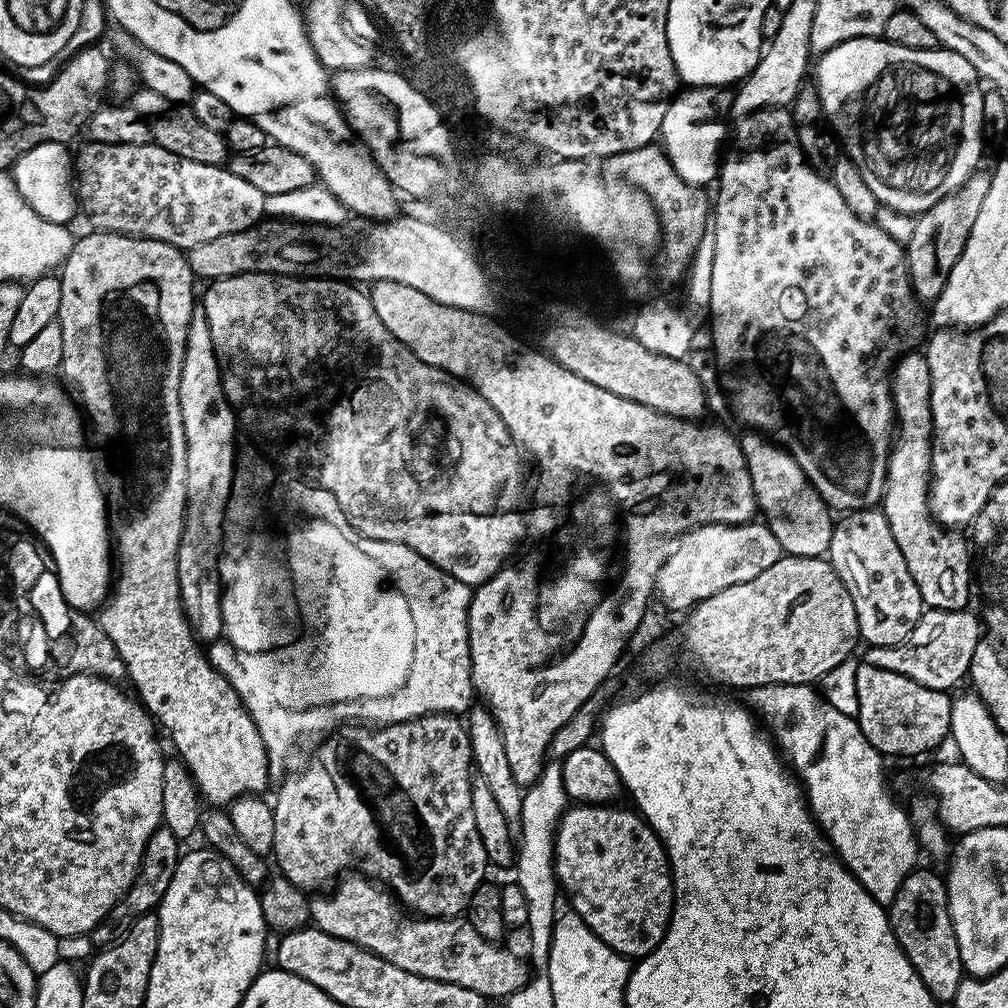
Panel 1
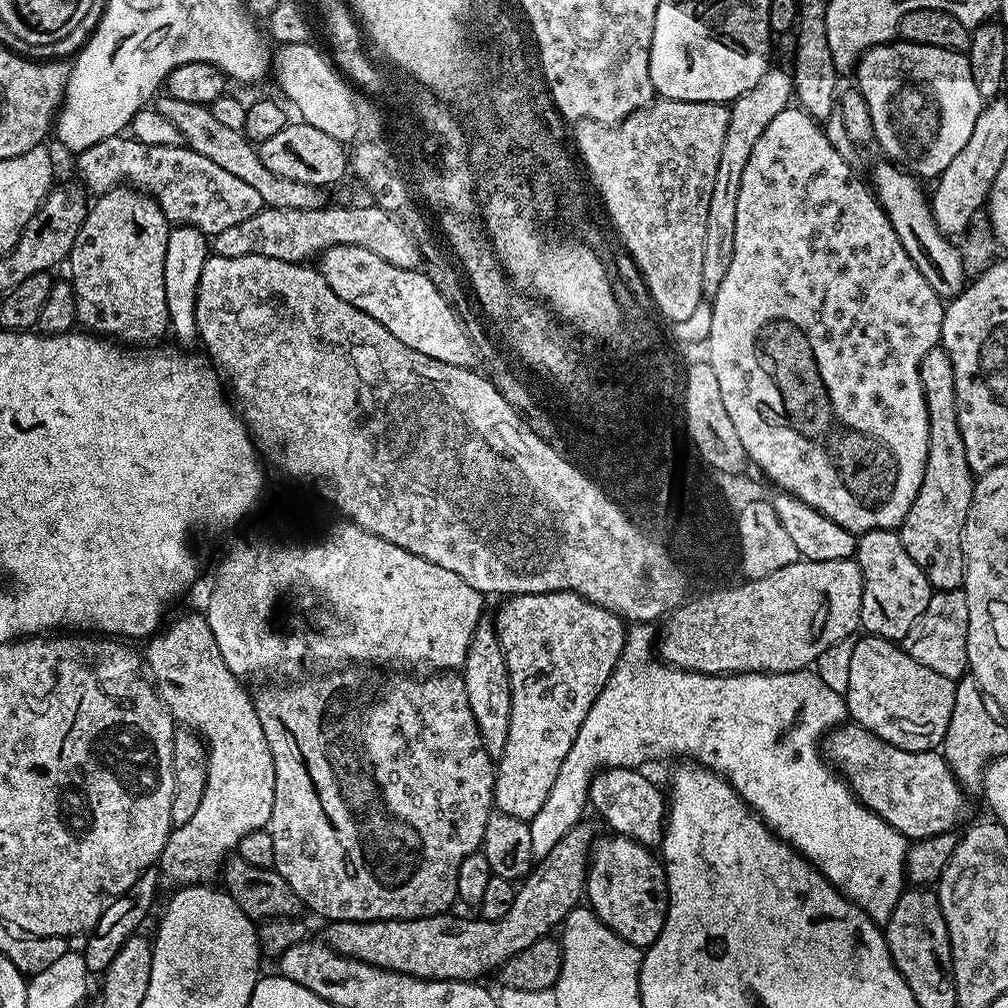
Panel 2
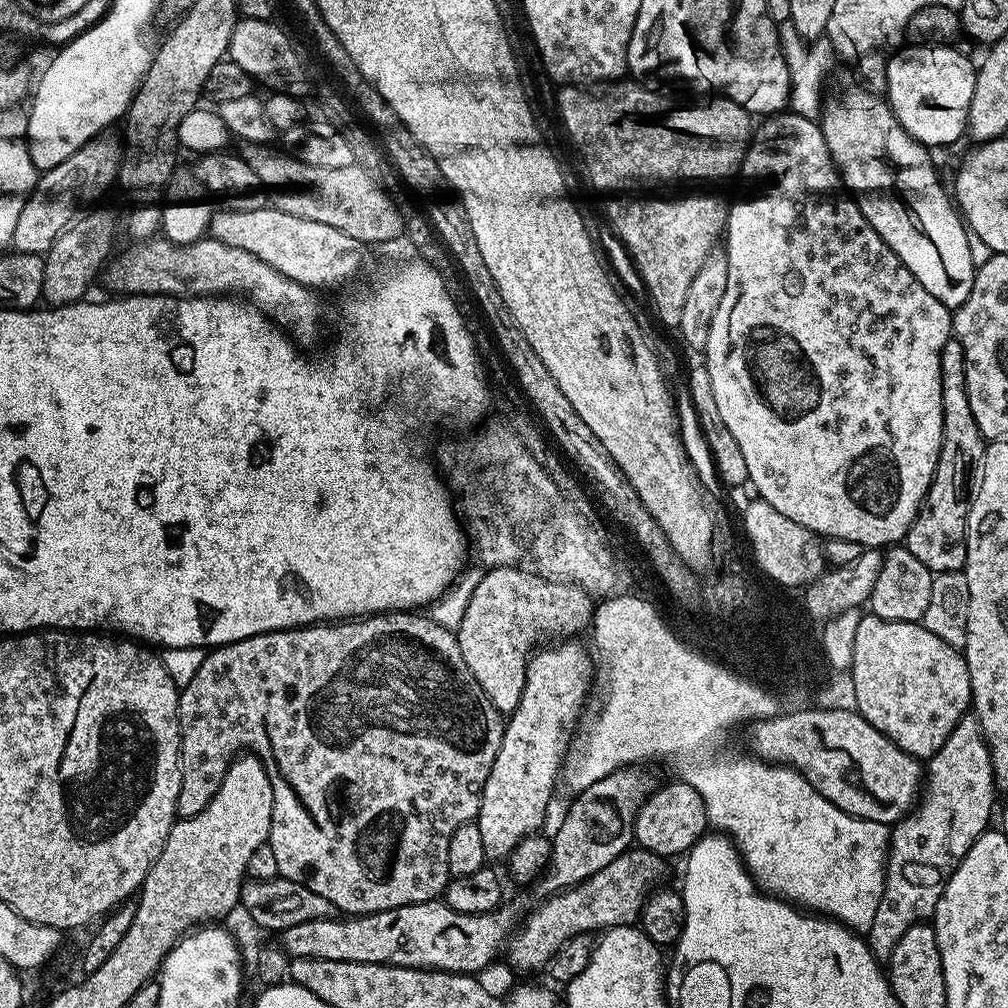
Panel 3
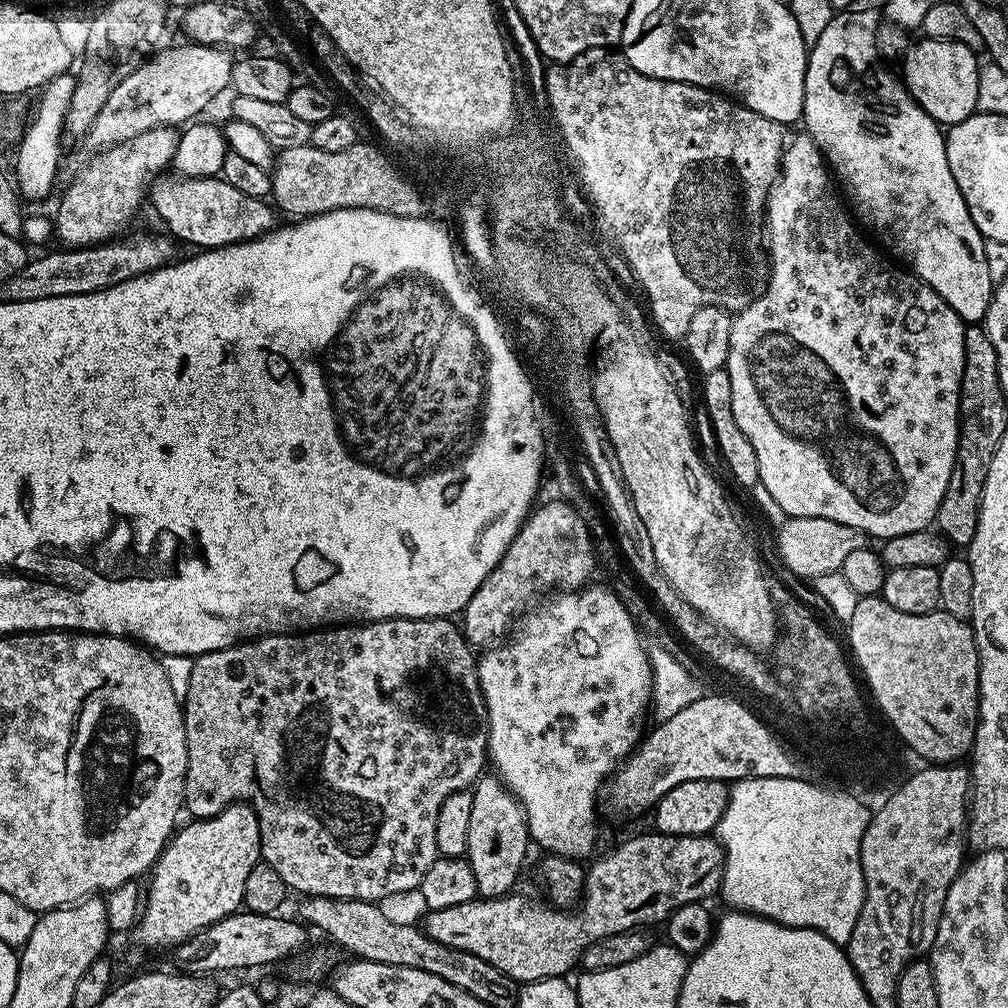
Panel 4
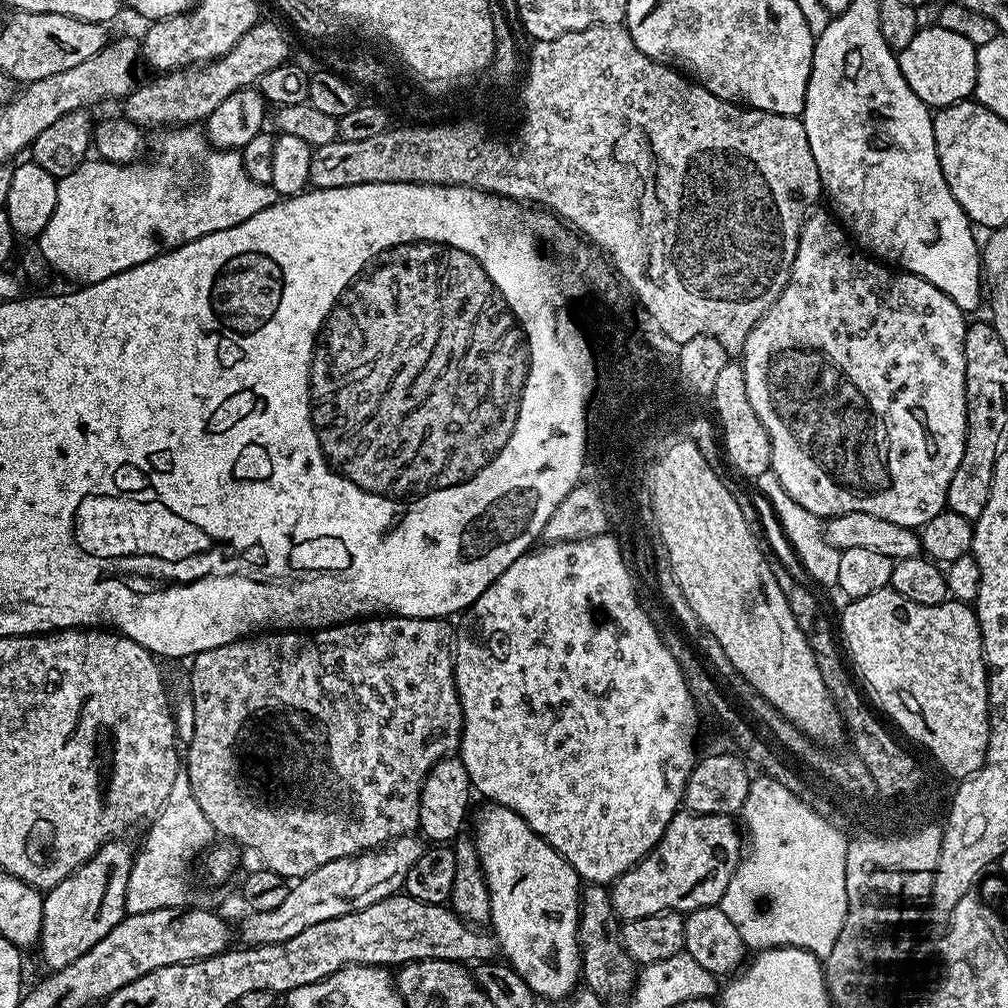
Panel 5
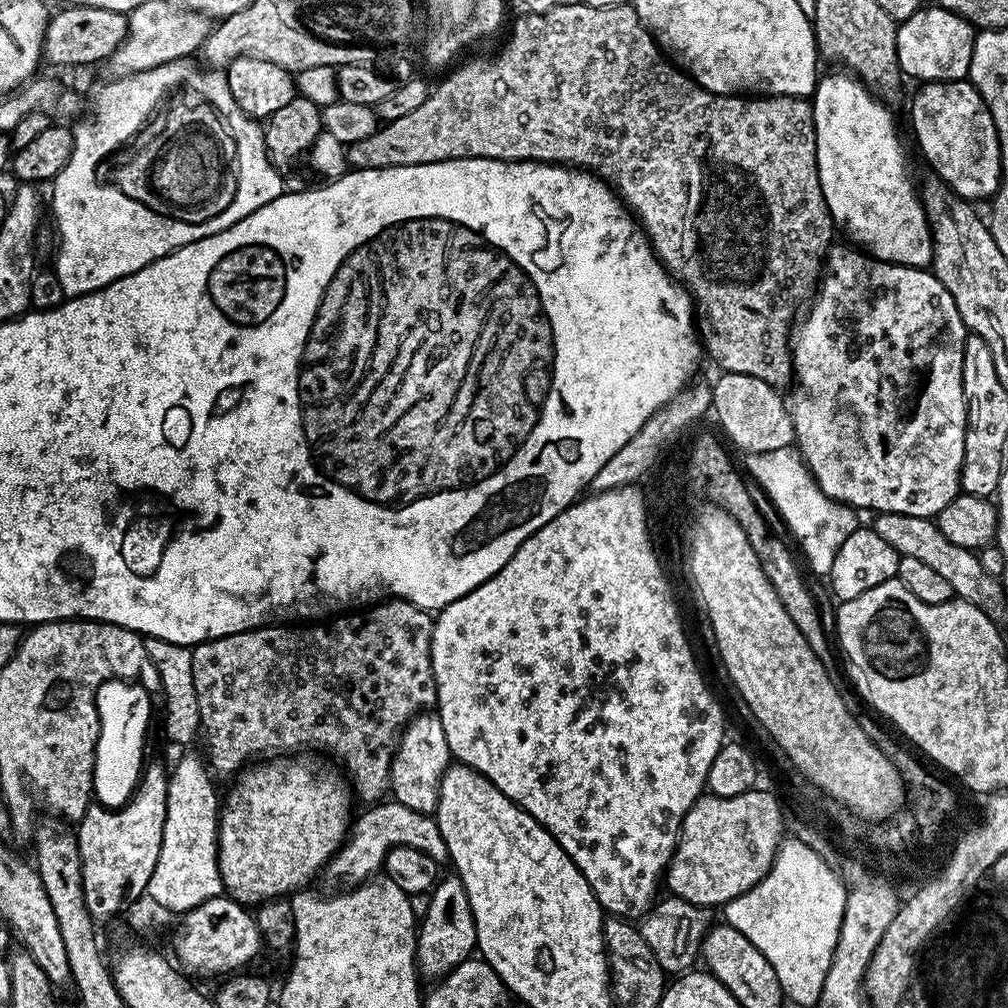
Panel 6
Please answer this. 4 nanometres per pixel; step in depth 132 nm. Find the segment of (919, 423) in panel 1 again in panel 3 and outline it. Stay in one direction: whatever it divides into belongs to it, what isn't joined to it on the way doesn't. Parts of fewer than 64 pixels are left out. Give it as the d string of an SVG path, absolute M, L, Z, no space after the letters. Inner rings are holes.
M949 358L941 359L940 368L944 373L942 374L942 394L944 395L944 437L942 438L942 442L940 443L940 457L938 458L938 466L936 467L936 473L934 474L934 478L932 479L932 484L928 488L928 494L924 497L924 503L920 505L920 512L916 516L916 521L912 523L911 526L908 527L908 535L906 537L906 547L910 550L910 554L914 554L914 558L918 558L918 562L922 562L922 566L926 566L933 574L938 572L958 572L963 569L964 563L966 562L966 550L968 549L968 505L970 503L970 484L968 488L968 471L975 469L981 462L984 461L984 450L986 447L986 441L984 436L978 430L978 422L974 422L974 414L970 414L970 402L968 401L968 395L964 393L964 365L961 363L959 359L956 360L948 360Z

